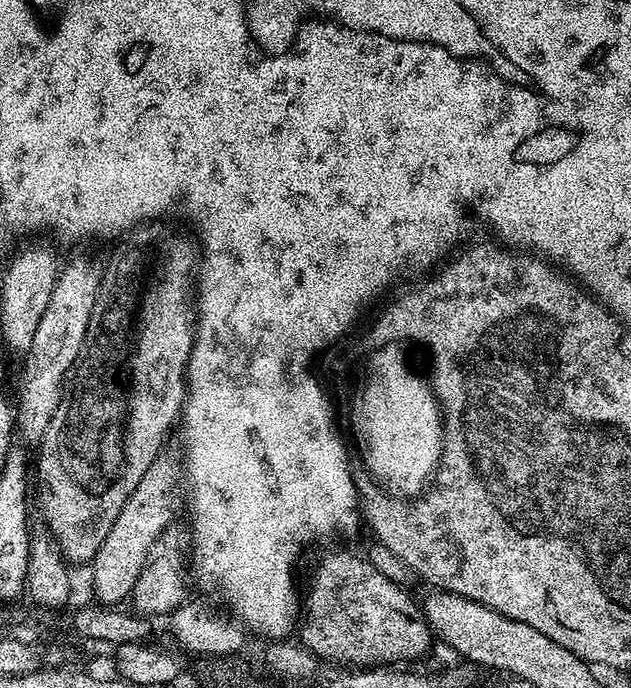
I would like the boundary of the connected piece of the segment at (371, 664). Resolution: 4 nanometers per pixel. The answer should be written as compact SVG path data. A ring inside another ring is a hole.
M324 552L321 554L320 557L316 560L316 565L312 568L312 573L308 576L308 589L305 587L302 592L302 615L299 617L298 620L298 633L300 632L300 637L298 637L299 643L303 645L303 647L307 648L308 651L314 653L316 655L317 661L324 662L324 660L329 660L332 664L348 664L344 666L351 666L353 669L356 670L363 670L365 668L374 668L377 666L396 666L399 664L396 664L399 662L399 660L416 660L419 658L419 656L424 656L427 654L428 651L432 648L432 640L434 641L434 633L430 625L428 624L428 619L424 617L424 610L423 607L419 603L416 604L414 601L412 601L412 592L409 591L407 587L404 587L402 585L396 585L394 582L389 580L385 577L385 575L378 573L374 566L370 564L368 560L365 559L363 555L358 554L358 556L355 556L352 552Z

